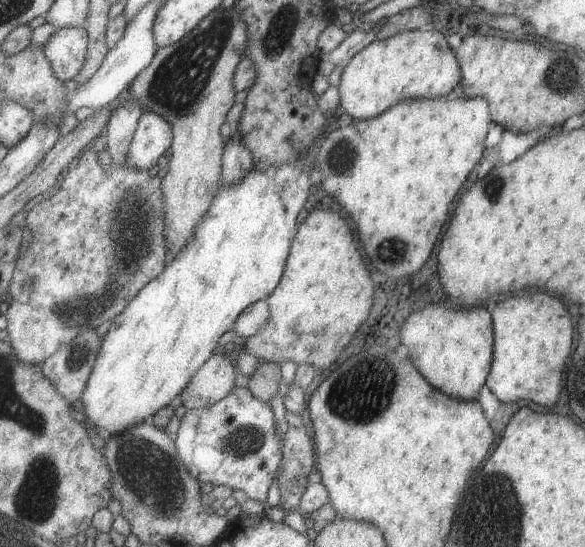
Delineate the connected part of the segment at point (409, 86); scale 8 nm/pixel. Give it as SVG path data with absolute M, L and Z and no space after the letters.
M426 27L411 32L399 32L385 40L374 39L354 55L351 62L343 69L338 86L339 111L346 112L354 120L369 120L381 116L383 112L402 100L448 97L456 86L462 84L463 75L457 52L449 46L447 38L448 35L444 31Z

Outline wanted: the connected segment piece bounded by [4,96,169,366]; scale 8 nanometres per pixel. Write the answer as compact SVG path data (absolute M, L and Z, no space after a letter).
M129 96L125 101L121 101L121 104L113 110L112 116L109 120L108 127L106 128L106 134L108 139L106 142L106 152L111 157L111 168L105 168L97 162L97 158L87 152L85 156L80 156L73 160L71 168L65 177L62 178L59 191L51 196L50 198L44 197L35 201L27 209L26 226L25 228L33 228L33 240L29 244L29 250L25 250L23 254L19 255L19 260L17 261L17 266L15 269L15 276L13 276L13 282L9 287L9 302L4 309L5 316L7 317L7 330L9 332L9 341L15 349L15 354L17 358L23 362L23 364L35 364L35 366L42 366L55 354L59 352L59 348L63 344L71 344L81 330L91 330L91 328L96 328L103 322L113 322L116 316L119 316L125 309L139 296L139 292L151 284L151 280L159 278L165 268L167 268L169 254L169 248L167 248L167 237L165 236L166 223L164 220L165 214L165 201L163 198L163 179L159 177L149 176L147 170L139 170L139 168L133 168L129 166L127 162L127 156L129 156L129 146L133 142L137 127L139 126L139 121L142 119L145 110L141 106L139 100Z

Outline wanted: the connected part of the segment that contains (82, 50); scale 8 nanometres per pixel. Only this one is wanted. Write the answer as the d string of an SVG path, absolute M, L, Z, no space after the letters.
M61 27L45 44L47 58L51 60L55 74L63 82L75 81L79 76L87 62L89 43L89 32L86 28Z

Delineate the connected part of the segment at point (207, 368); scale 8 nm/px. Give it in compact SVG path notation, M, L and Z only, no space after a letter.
M219 350L207 361L207 364L203 365L203 368L197 371L197 374L191 380L191 384L183 390L183 394L181 394L183 405L187 409L202 409L221 402L223 398L227 398L237 388L235 386L235 376L237 374L239 374L239 369L233 354L227 354L227 352Z

